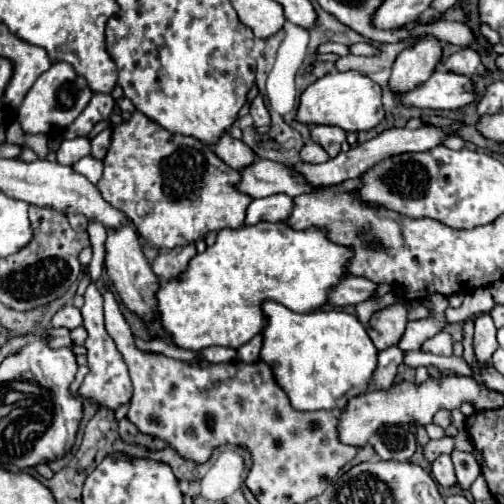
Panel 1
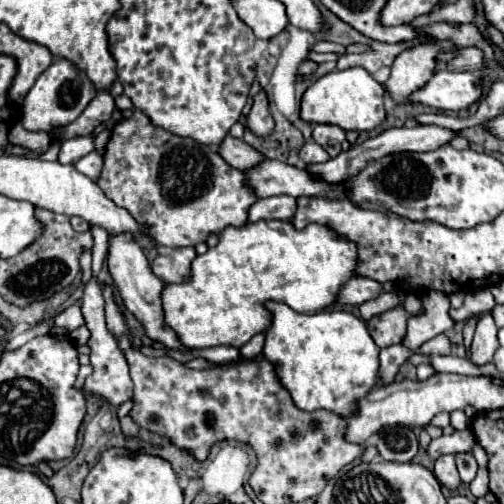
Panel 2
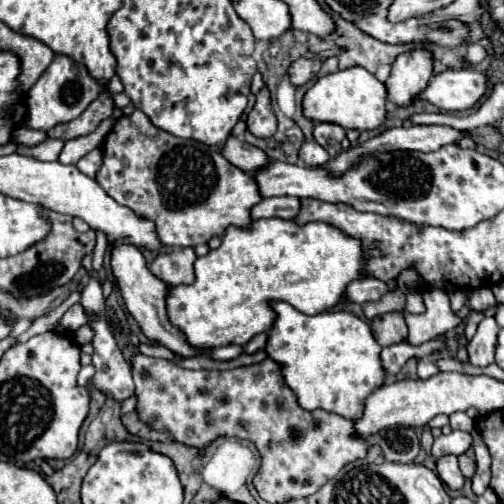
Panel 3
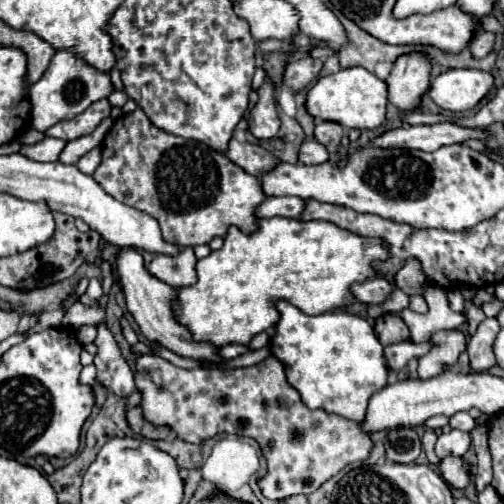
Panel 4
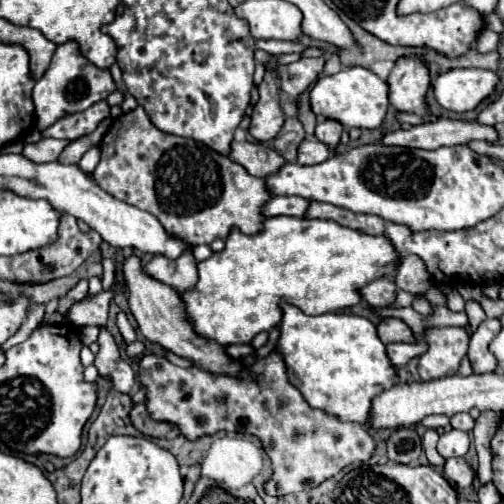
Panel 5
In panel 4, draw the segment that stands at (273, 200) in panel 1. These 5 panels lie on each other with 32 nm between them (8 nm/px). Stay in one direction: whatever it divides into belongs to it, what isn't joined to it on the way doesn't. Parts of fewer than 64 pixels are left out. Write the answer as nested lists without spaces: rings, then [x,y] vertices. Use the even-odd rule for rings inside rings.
[[[272,196],[266,198],[258,210],[258,218],[272,218],[272,216],[286,216],[286,218],[298,218],[300,212],[304,212],[304,200],[298,196]]]

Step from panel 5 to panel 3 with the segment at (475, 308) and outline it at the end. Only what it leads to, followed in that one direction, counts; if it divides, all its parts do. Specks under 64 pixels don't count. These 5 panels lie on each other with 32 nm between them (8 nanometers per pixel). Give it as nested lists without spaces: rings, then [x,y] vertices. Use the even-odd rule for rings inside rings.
[[[470,310],[470,314],[468,314],[468,318],[466,318],[466,340],[470,340],[472,336],[474,336],[474,332],[476,332],[476,328],[478,328],[478,324],[480,324],[480,320],[484,318],[484,312],[476,312],[476,310]]]

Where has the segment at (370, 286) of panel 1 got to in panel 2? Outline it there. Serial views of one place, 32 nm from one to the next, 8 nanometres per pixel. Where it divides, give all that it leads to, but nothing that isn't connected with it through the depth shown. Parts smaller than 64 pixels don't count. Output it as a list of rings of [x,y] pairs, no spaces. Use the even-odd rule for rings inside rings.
[[[356,276],[350,278],[338,294],[338,302],[342,304],[364,304],[368,300],[378,298],[384,292],[384,286],[372,278]]]

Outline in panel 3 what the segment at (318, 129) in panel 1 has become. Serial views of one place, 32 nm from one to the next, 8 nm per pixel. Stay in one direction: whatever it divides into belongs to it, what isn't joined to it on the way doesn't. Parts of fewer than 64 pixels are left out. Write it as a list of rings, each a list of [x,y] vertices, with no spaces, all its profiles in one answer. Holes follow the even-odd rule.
[[[316,122],[316,126],[314,126],[314,140],[328,150],[330,158],[336,158],[340,154],[340,142],[344,136],[346,136],[346,132],[338,124]]]

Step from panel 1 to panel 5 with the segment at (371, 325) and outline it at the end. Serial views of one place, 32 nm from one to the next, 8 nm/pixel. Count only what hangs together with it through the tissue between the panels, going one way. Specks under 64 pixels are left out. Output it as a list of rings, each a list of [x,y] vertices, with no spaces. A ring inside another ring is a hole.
[[[384,318],[380,324],[378,324],[378,336],[384,344],[390,344],[390,342],[410,342],[410,344],[416,344],[416,336],[412,332],[412,328],[398,320],[398,318]]]

